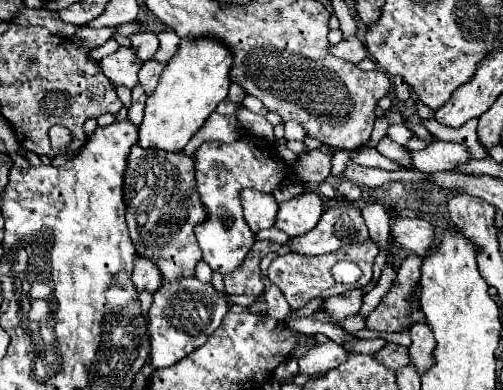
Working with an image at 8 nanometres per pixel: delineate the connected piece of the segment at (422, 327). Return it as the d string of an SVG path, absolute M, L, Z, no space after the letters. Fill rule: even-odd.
M427 322L415 324L415 328L409 330L409 358L411 358L411 366L417 370L417 374L425 374L433 364L433 348L435 348L435 340L431 336L431 330L427 328Z

